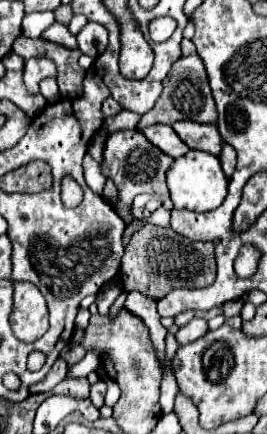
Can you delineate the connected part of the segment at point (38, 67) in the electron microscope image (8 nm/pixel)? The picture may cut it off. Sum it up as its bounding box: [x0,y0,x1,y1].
[24,58,57,96]

